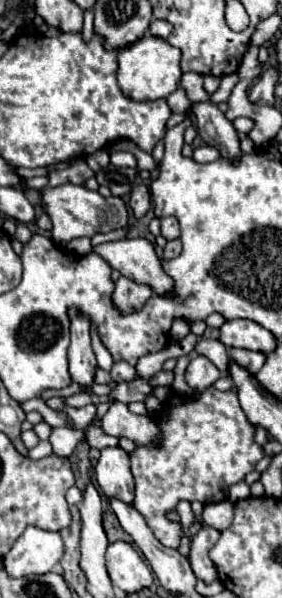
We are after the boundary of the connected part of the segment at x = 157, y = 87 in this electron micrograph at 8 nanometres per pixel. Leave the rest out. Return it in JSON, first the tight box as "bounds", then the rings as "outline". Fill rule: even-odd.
{"bounds":[118,36,182,102],"outline":[[[144,36],[132,46],[118,50],[118,84],[122,92],[136,102],[166,98],[178,88],[178,82],[182,76],[180,58],[182,58],[180,50],[170,46],[166,40]]]}

